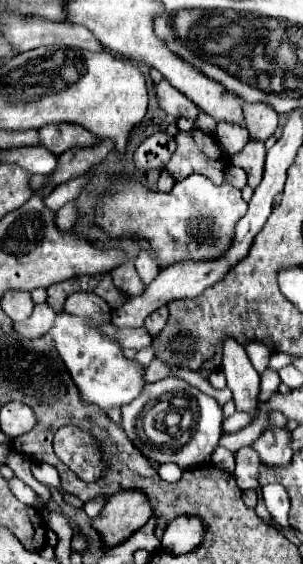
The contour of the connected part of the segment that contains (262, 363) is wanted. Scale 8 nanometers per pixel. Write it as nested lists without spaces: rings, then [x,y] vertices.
[[[249,341],[245,346],[245,350],[255,370],[259,374],[263,373],[268,367],[269,358],[271,356],[267,346],[259,341]]]

